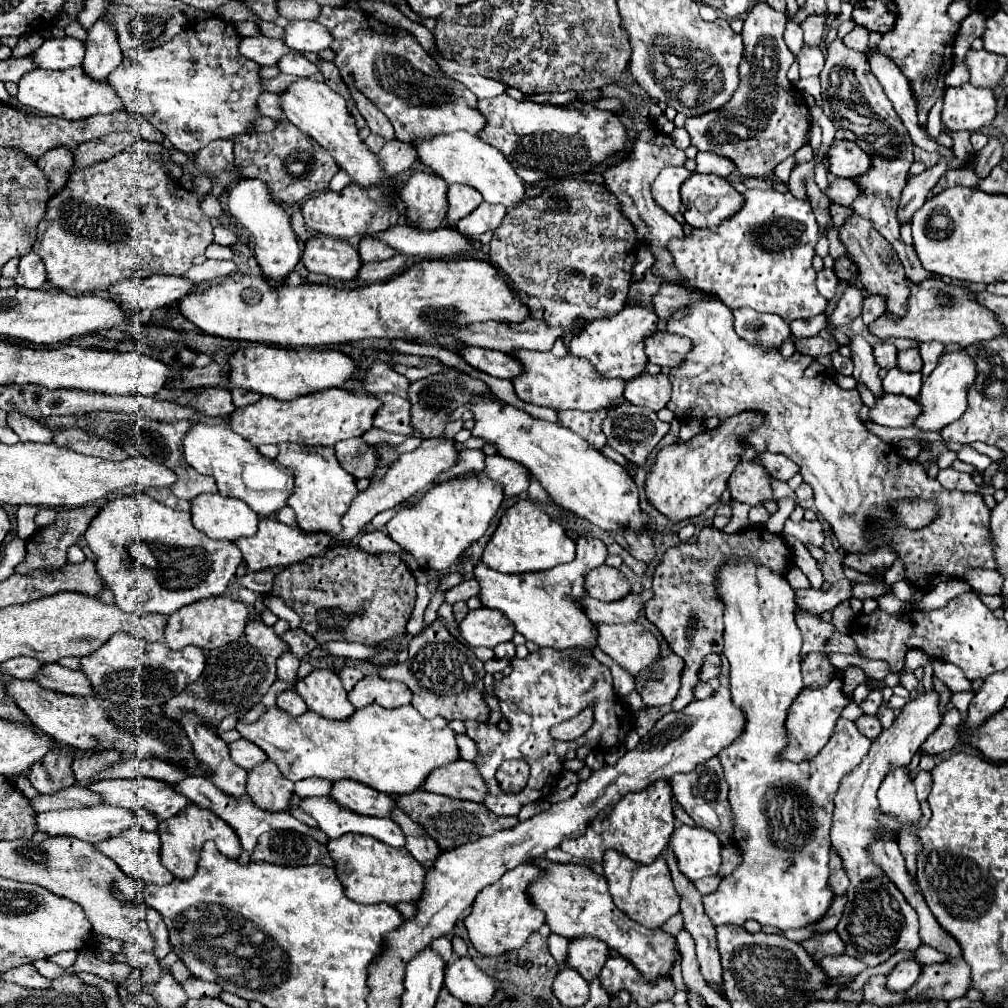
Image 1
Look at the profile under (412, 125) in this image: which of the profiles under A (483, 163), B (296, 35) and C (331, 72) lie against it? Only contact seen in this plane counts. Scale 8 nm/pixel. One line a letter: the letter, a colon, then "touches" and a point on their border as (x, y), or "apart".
A: touches (447, 132)
B: touches (328, 30)
C: touches (339, 73)

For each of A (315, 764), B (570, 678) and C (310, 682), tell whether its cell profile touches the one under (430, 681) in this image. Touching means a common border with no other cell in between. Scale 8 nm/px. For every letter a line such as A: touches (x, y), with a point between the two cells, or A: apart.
A: touches (425, 716)
B: touches (476, 720)
C: apart

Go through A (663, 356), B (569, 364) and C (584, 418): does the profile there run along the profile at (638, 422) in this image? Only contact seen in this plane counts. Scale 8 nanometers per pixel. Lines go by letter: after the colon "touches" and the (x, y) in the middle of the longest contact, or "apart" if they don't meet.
A: apart
B: touches (618, 406)
C: touches (601, 428)

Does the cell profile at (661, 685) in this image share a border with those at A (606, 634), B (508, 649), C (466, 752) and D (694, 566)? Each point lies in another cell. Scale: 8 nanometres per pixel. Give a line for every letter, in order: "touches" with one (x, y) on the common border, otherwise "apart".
A: touches (648, 667)
B: apart
C: apart
D: touches (680, 682)

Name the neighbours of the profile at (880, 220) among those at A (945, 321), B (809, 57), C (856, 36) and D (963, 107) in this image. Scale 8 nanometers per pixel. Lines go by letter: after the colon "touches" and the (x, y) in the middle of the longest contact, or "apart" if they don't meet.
A: touches (920, 281)
B: touches (824, 62)
C: touches (852, 48)
D: apart

